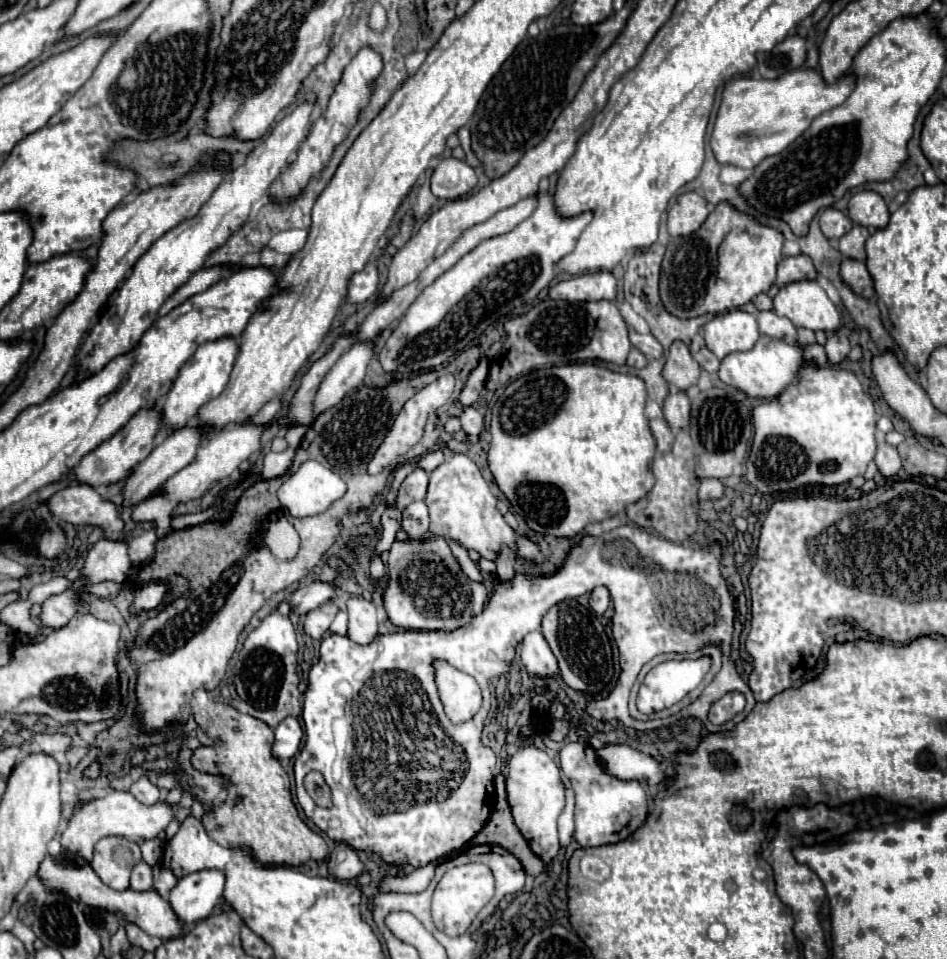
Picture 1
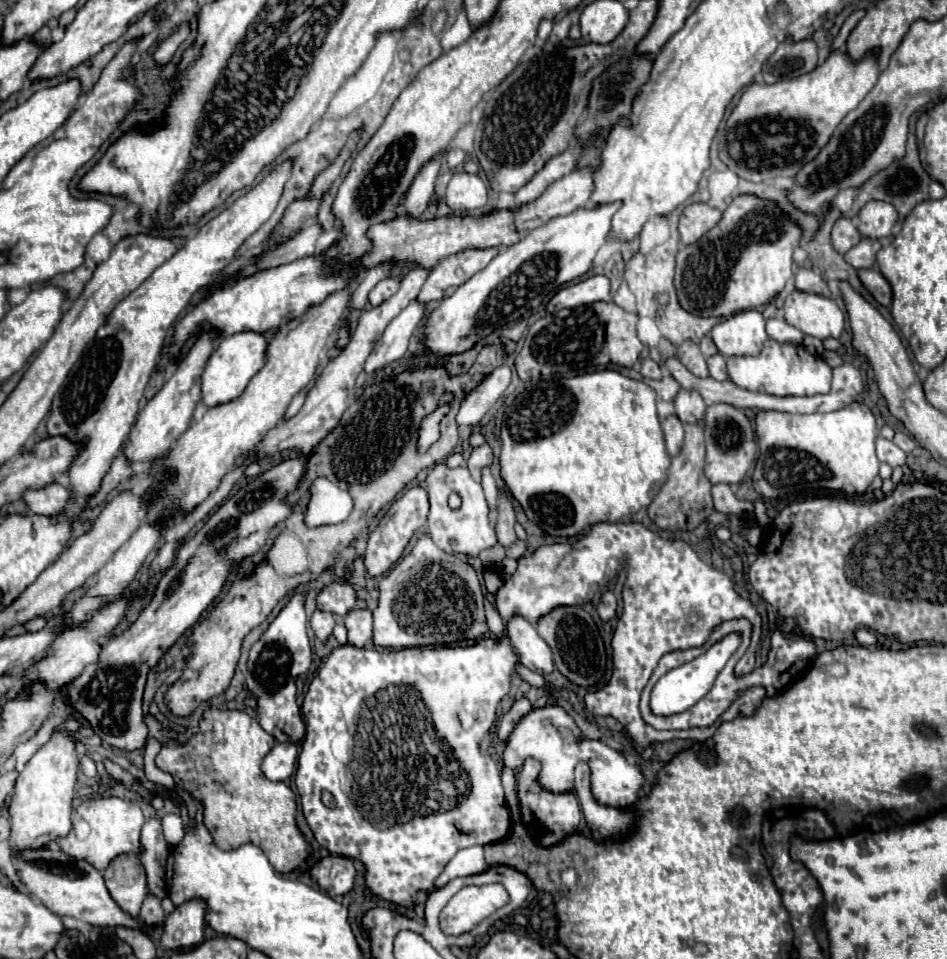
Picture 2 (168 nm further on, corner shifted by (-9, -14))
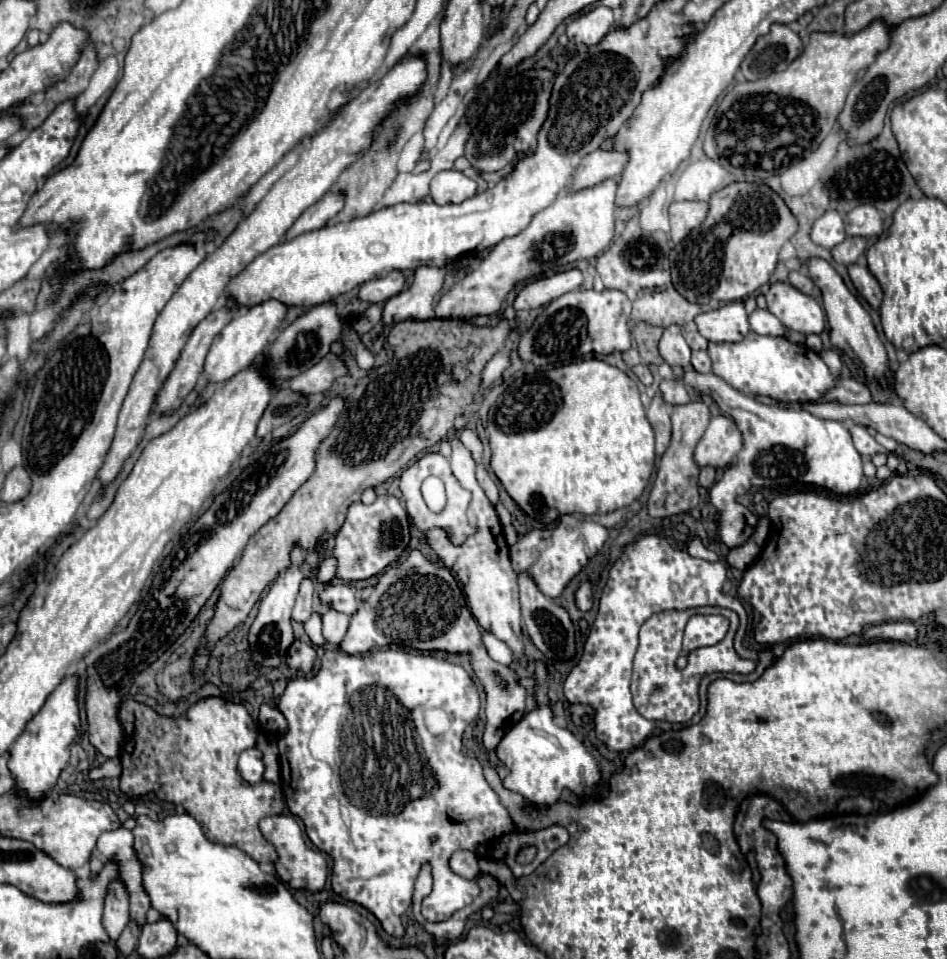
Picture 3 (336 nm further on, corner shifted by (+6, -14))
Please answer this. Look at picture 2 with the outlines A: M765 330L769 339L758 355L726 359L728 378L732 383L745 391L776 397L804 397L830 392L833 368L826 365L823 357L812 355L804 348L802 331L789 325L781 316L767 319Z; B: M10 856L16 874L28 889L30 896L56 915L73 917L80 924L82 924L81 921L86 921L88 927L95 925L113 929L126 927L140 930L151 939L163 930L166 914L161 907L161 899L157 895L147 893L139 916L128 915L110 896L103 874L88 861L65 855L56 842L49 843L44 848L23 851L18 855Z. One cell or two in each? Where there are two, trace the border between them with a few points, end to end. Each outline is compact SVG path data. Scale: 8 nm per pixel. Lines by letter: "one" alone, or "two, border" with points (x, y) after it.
A: two, border (769, 339), (773, 338), (779, 342), (790, 343), (795, 346), (802, 345)
B: two, border (139, 916), (146, 925), (162, 924)

